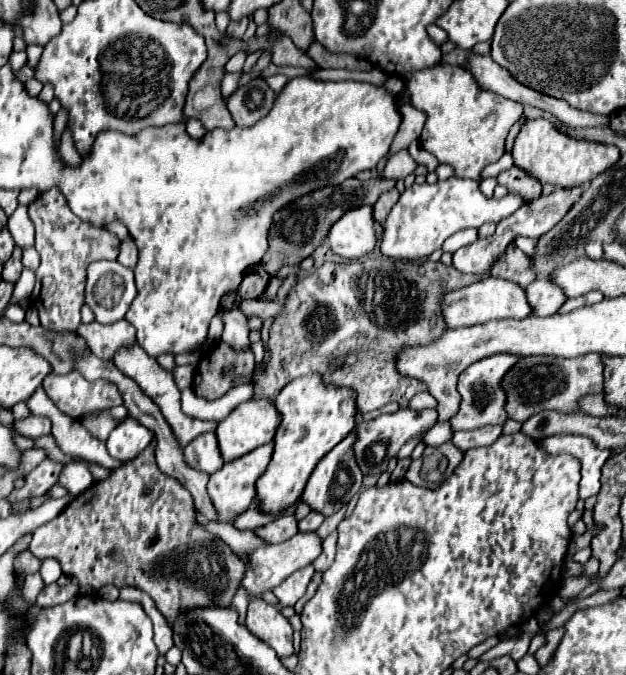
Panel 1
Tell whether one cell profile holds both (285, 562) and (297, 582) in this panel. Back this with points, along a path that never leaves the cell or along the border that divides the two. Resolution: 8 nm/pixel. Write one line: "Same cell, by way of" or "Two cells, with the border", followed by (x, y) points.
Two cells, with the border (271, 591), (280, 583), (283, 583), (284, 579), (292, 573), (312, 564)

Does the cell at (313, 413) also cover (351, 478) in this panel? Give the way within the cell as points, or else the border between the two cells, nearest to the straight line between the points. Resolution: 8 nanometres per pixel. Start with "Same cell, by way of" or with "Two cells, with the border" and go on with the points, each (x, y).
Two cells, with the border (300, 499), (316, 465), (354, 430)

